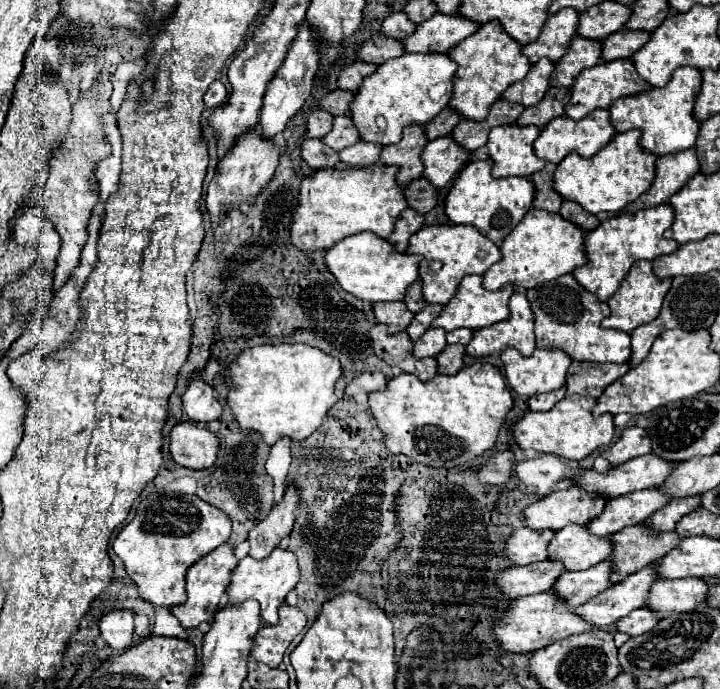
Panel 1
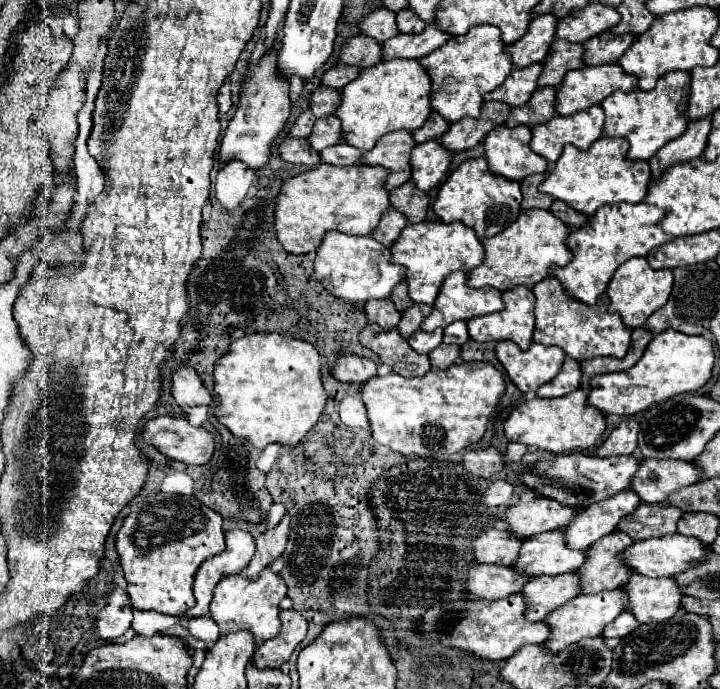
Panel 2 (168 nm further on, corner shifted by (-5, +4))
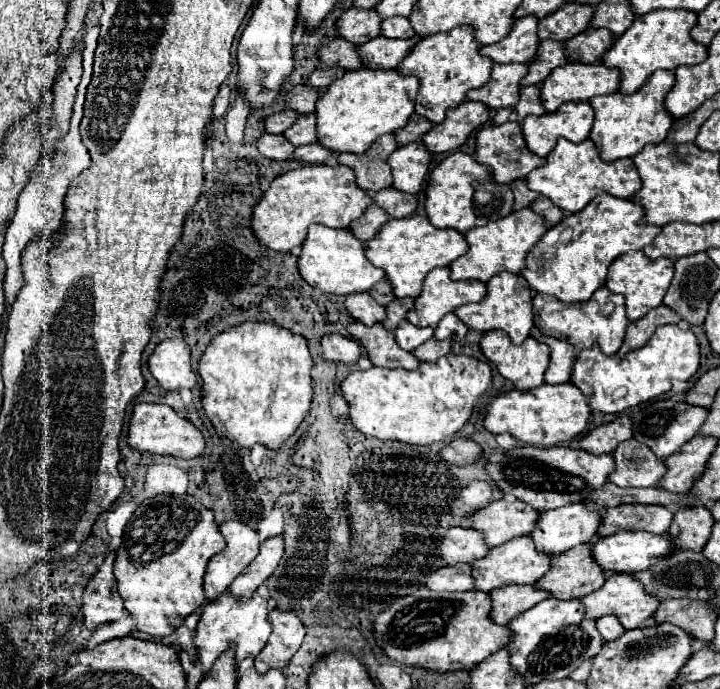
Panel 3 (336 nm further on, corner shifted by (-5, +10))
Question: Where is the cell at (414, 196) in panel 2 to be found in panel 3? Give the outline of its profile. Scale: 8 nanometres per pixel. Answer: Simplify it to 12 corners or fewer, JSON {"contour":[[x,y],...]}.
{"contour":[[397,188],[375,194],[391,218],[407,218],[417,208],[413,194]]}

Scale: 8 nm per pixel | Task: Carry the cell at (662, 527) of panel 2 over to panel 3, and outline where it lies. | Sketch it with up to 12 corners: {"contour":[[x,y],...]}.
{"contour":[[619,504],[605,512],[599,536],[621,530],[667,532],[665,506]]}

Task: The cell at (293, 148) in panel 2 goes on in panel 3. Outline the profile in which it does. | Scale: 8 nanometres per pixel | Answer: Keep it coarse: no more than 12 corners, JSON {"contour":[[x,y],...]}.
{"contour":[[263,134],[259,152],[271,160],[291,160],[295,146],[283,134]]}

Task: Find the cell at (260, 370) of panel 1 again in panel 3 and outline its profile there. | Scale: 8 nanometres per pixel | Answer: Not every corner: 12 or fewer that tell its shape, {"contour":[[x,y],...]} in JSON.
{"contour":[[245,322],[199,362],[221,438],[277,450],[309,412],[303,336]]}

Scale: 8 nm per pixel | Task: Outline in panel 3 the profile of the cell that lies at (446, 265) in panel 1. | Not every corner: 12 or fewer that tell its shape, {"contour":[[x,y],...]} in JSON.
{"contour":[[393,218],[367,242],[397,298],[469,252],[455,228]]}

